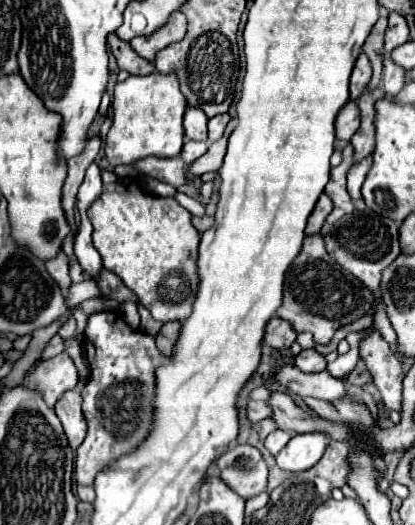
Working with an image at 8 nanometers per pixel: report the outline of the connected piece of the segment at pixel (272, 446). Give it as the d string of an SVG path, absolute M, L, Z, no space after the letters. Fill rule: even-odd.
M283 429L271 431L271 433L267 435L267 439L265 439L265 447L267 447L267 451L269 451L271 455L277 455L277 453L287 445L287 441L289 441L291 437L293 437L293 435L291 435L289 431L283 431Z

